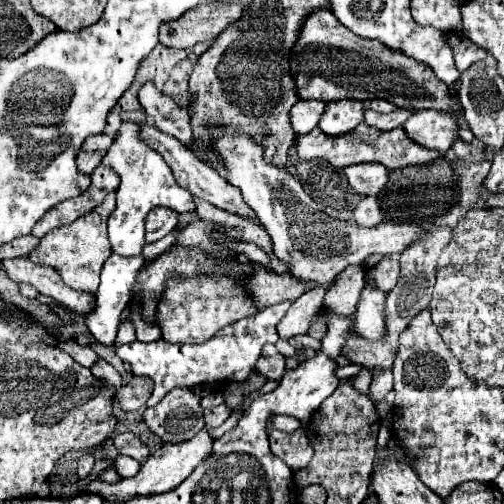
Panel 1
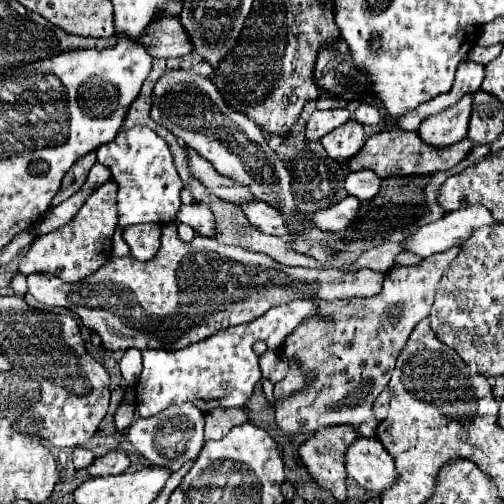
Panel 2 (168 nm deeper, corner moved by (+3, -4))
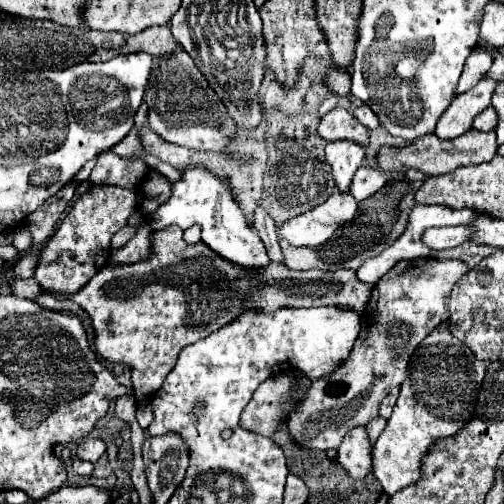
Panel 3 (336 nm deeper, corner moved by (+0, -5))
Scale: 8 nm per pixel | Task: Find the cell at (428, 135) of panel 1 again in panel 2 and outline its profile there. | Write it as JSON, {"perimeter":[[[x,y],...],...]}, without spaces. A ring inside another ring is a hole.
{"perimeter":[[[473,94],[463,96],[455,106],[421,122],[419,134],[431,146],[449,146],[467,136]]]}

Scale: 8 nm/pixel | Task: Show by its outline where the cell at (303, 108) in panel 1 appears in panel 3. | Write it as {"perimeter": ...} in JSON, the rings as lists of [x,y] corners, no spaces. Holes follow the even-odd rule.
{"perimeter":[[[332,109],[318,123],[318,135],[326,141],[350,139],[360,145],[368,145],[368,129],[362,127],[346,109]]]}

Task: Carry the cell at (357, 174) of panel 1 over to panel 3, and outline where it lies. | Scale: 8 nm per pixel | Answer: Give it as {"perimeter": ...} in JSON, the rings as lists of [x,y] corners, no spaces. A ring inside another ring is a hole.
{"perimeter":[[[360,167],[354,173],[352,185],[350,185],[350,193],[356,201],[364,201],[370,195],[374,195],[376,191],[380,191],[386,183],[386,177],[382,171],[376,171],[372,167]]]}

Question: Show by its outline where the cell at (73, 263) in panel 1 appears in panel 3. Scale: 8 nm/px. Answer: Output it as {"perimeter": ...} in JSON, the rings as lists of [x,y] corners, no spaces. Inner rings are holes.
{"perimeter":[[[102,185],[88,189],[62,219],[58,231],[44,245],[34,279],[50,291],[58,293],[76,293],[84,287],[110,259],[110,239],[122,229],[128,217],[136,211],[136,193],[132,189]]]}

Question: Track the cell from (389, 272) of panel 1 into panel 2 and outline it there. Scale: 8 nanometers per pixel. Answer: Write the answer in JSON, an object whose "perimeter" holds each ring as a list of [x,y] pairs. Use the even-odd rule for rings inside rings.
{"perimeter":[[[169,222],[163,226],[163,232],[161,232],[161,248],[157,252],[155,258],[151,258],[149,262],[139,262],[135,260],[133,256],[111,256],[95,274],[91,274],[91,280],[83,280],[83,282],[75,282],[75,284],[67,284],[67,282],[61,282],[59,278],[51,276],[51,274],[29,274],[27,276],[27,286],[29,286],[29,292],[31,296],[41,302],[41,304],[47,304],[47,306],[61,306],[61,308],[67,308],[71,312],[75,312],[83,324],[87,328],[91,328],[93,332],[97,332],[101,336],[101,342],[103,342],[103,348],[109,350],[109,352],[117,352],[117,350],[129,350],[129,348],[137,348],[137,350],[181,350],[185,346],[191,346],[195,342],[201,342],[205,338],[209,338],[211,334],[215,334],[217,330],[223,330],[223,328],[229,328],[229,326],[239,326],[239,324],[247,324],[259,316],[263,316],[269,308],[273,306],[279,306],[279,304],[289,304],[291,300],[349,300],[349,298],[369,298],[373,294],[379,294],[379,290],[383,288],[383,274],[381,272],[375,272],[375,270],[369,270],[369,268],[361,268],[357,272],[341,272],[337,268],[291,268],[291,266],[283,266],[279,262],[275,262],[273,258],[269,258],[267,254],[257,254],[257,252],[249,252],[249,250],[243,250],[239,246],[227,246],[227,244],[221,244],[219,240],[215,238],[203,238],[203,236],[195,236],[191,242],[183,242],[179,240],[177,236],[177,222]]]}

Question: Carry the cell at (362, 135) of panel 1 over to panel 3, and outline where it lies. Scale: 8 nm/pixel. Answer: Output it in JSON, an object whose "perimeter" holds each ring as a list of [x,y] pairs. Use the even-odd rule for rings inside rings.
{"perimeter":[[[468,131],[456,139],[450,139],[450,141],[442,141],[438,139],[436,135],[424,135],[422,139],[416,139],[414,143],[408,143],[404,147],[390,147],[390,145],[382,145],[380,151],[378,151],[378,157],[376,157],[376,163],[382,171],[388,171],[388,173],[404,173],[410,171],[410,169],[418,169],[422,171],[424,175],[444,175],[444,173],[450,173],[458,167],[464,167],[464,165],[478,165],[478,163],[484,163],[484,161],[490,161],[494,155],[496,155],[496,133],[490,131],[490,133],[480,133],[480,131]]]}

